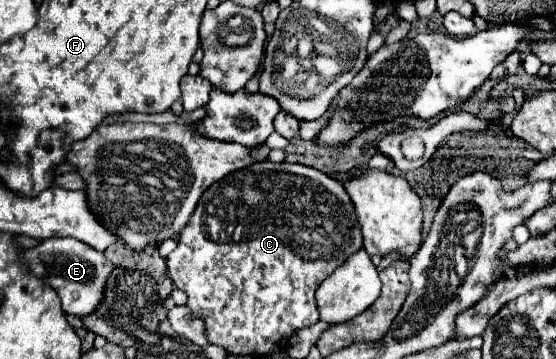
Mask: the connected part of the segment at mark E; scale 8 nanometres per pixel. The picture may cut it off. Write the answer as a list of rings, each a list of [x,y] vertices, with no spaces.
[[[72,237],[46,239],[38,247],[26,249],[22,253],[22,261],[34,277],[42,279],[58,293],[58,297],[62,299],[62,309],[74,317],[88,317],[92,311],[98,309],[104,299],[106,279],[114,271],[114,263],[108,261],[104,253]]]

